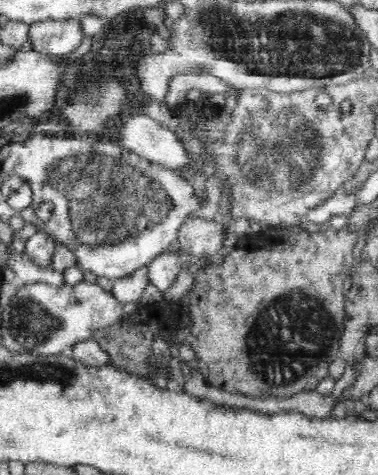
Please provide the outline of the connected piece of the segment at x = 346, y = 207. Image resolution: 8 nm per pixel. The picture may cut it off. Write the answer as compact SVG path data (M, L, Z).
M337 189L326 201L316 206L316 209L306 213L305 220L316 224L324 224L329 222L334 215L340 217L340 215L352 213L354 205L358 203L358 193L360 193L360 190L346 193L346 191Z

